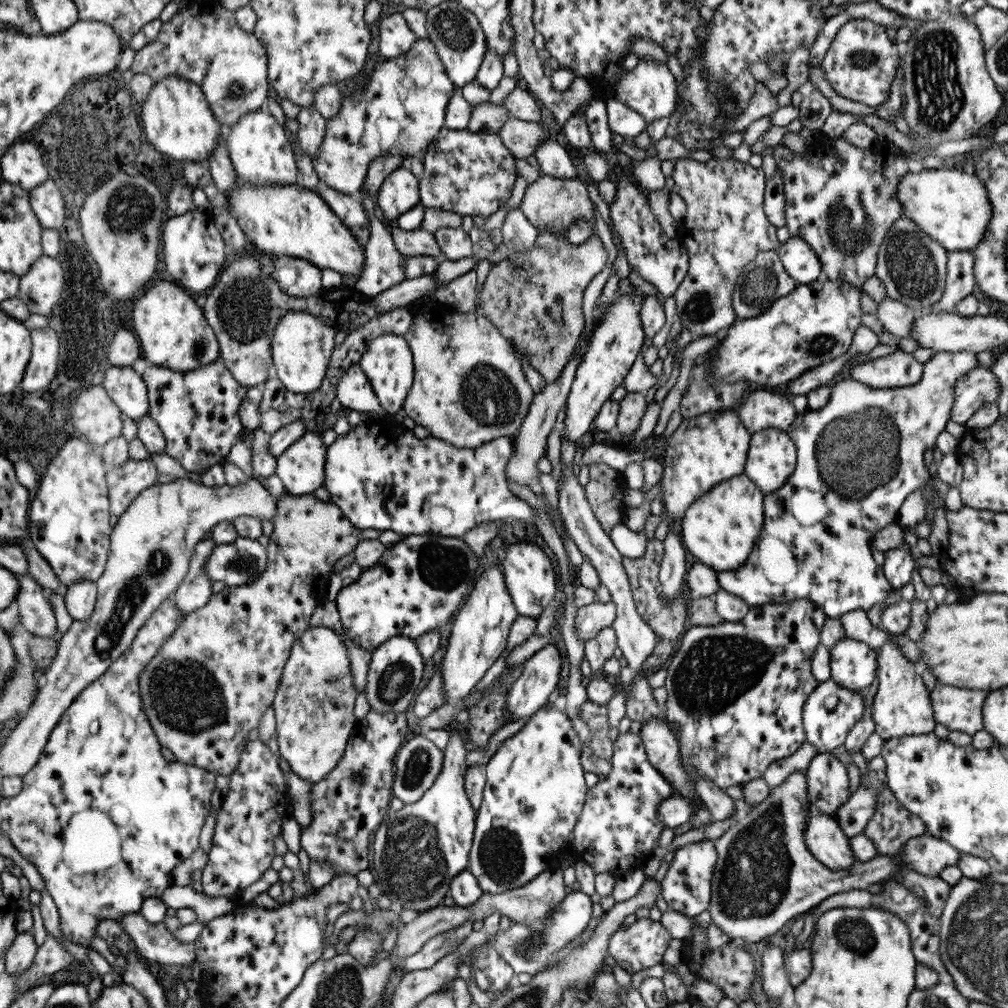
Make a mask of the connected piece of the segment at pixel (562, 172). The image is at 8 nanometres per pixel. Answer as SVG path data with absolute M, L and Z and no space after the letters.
M550 136L543 139L532 155L541 174L555 179L577 179L577 168L571 162L568 149L564 142L557 142Z

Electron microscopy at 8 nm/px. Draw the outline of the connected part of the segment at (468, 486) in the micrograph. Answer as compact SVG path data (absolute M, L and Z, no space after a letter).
M384 417L373 418L373 420L363 420L362 423L349 427L343 434L336 435L334 441L326 447L324 456L324 479L323 487L329 493L329 503L337 505L343 516L359 532L365 528L373 528L378 531L393 531L395 534L404 536L409 535L427 535L437 534L444 537L462 537L470 528L475 527L483 522L493 522L517 519L521 522L533 524L531 518L531 509L519 497L513 495L506 485L504 472L508 458L512 455L512 437L499 437L482 444L479 448L457 448L452 444L443 442L437 438L427 436L423 439L417 439L413 436L412 430L406 429L395 419Z

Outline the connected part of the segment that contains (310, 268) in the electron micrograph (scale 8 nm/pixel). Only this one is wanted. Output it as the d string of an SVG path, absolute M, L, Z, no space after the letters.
M281 256L273 266L272 278L287 296L305 298L320 289L320 269L308 261Z

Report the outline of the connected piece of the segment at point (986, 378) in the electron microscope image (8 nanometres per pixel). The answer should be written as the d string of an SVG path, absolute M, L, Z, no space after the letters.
M970 368L968 373L954 382L951 422L964 425L965 421L985 402L996 402L999 387L990 369Z

